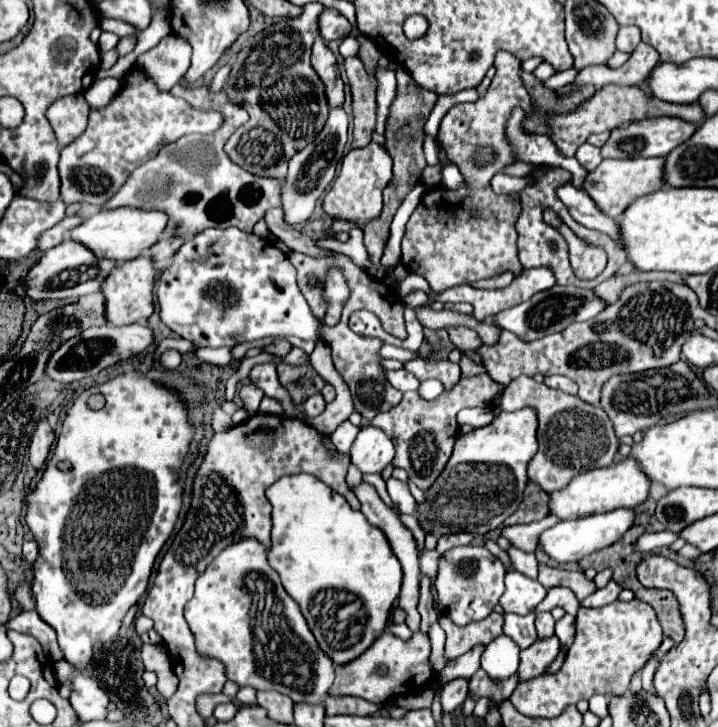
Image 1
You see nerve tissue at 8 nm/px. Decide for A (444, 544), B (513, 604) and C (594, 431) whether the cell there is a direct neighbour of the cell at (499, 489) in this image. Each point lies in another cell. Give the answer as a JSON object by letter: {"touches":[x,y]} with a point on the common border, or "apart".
{"A":{"touches":[461,532]},"B":"apart","C":{"touches":[536,433]}}

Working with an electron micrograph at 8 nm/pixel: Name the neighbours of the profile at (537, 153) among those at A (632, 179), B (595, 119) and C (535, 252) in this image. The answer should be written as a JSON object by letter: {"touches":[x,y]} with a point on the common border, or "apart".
{"A":{"touches":[584,181]},"B":{"touches":[558,148]},"C":{"touches":[558,167]}}

